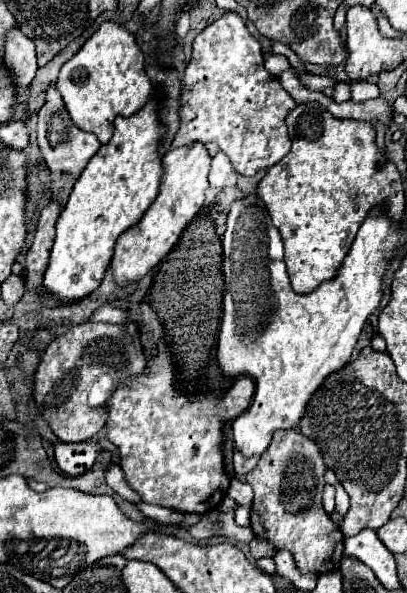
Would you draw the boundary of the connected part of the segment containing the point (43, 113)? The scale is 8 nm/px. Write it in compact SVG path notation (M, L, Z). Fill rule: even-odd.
M47 87L47 103L39 109L39 123L37 123L37 139L39 139L39 147L41 153L47 161L47 167L51 169L51 173L67 173L73 179L77 179L81 175L81 171L85 169L85 165L89 163L89 159L99 151L101 143L97 141L97 137L93 133L85 133L81 131L67 115L65 107L63 107L63 99L59 95L59 91L55 87Z

